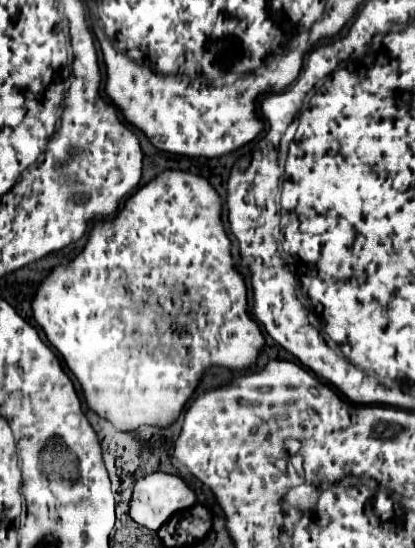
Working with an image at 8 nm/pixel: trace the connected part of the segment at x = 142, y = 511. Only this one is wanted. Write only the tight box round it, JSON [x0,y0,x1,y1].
[130,473,196,531]

